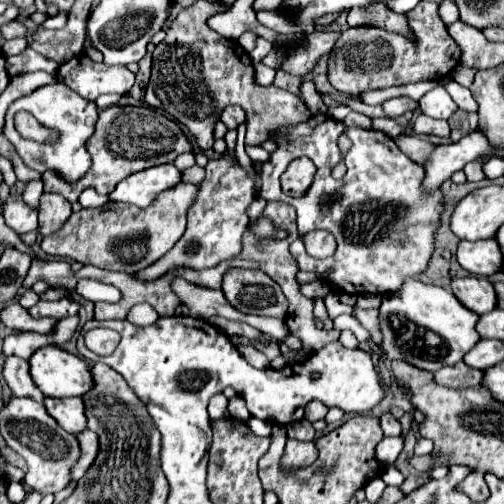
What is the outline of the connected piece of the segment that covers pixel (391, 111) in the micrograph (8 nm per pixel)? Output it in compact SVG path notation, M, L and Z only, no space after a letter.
M400 96L400 98L386 100L386 102L382 104L382 108L384 108L386 116L398 118L398 116L402 116L402 114L408 112L408 110L416 110L416 108L418 108L418 102L412 100L412 98L408 98L408 96Z

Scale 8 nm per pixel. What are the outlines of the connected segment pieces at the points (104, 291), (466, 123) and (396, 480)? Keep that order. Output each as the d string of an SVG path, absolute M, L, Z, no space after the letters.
M80 280L78 286L76 286L76 292L84 298L84 300L90 300L90 302L118 302L122 300L122 292L116 290L114 286L108 286L108 284L102 284L98 280Z
M450 118L448 124L450 124L450 130L452 130L450 138L454 142L458 142L462 136L466 136L468 132L478 128L478 118Z
M386 466L384 474L382 474L382 480L386 484L392 484L392 486L400 486L404 482L404 476L400 474L400 470L396 466Z

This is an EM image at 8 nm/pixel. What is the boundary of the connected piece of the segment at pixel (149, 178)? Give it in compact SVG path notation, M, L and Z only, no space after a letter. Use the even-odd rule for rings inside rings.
M162 164L158 168L146 168L142 172L134 172L126 176L110 194L114 202L128 202L140 208L146 208L154 202L154 198L180 182L180 172L174 164Z

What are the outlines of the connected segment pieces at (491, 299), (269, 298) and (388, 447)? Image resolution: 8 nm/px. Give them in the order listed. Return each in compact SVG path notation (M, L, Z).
M454 278L450 286L454 296L476 314L486 314L496 308L496 292L492 282L488 282L486 278Z
M228 268L222 282L228 302L244 314L284 318L288 300L282 288L260 270Z
M398 436L398 438L382 438L380 444L376 446L376 458L384 464L394 464L398 454L402 452L404 448L404 438Z

